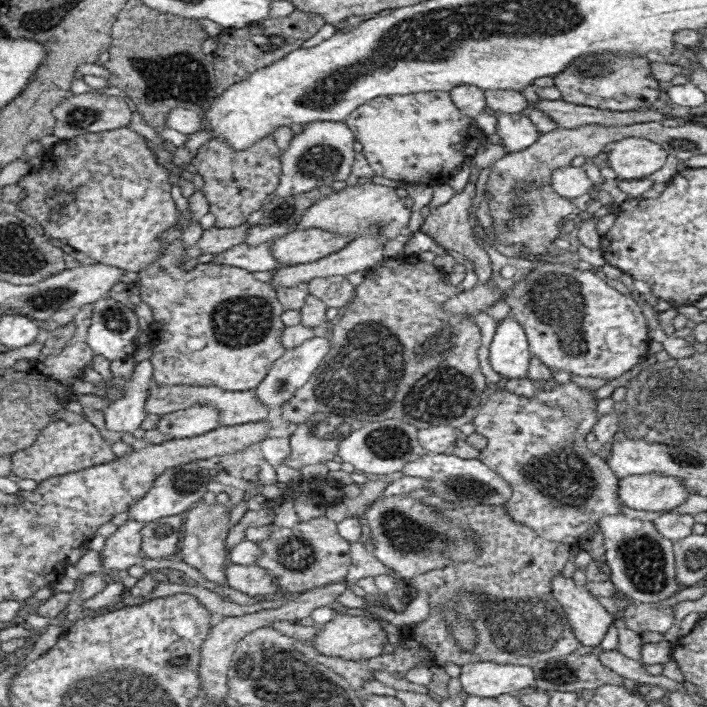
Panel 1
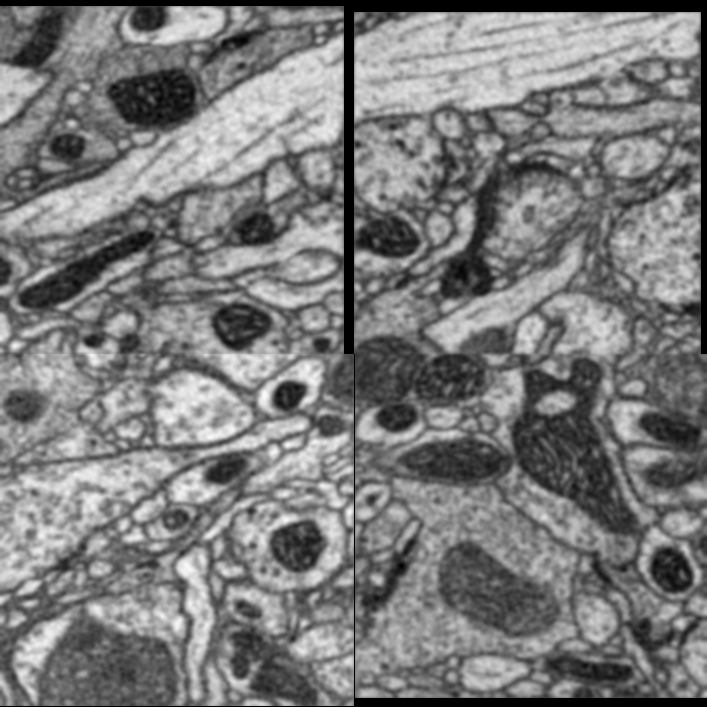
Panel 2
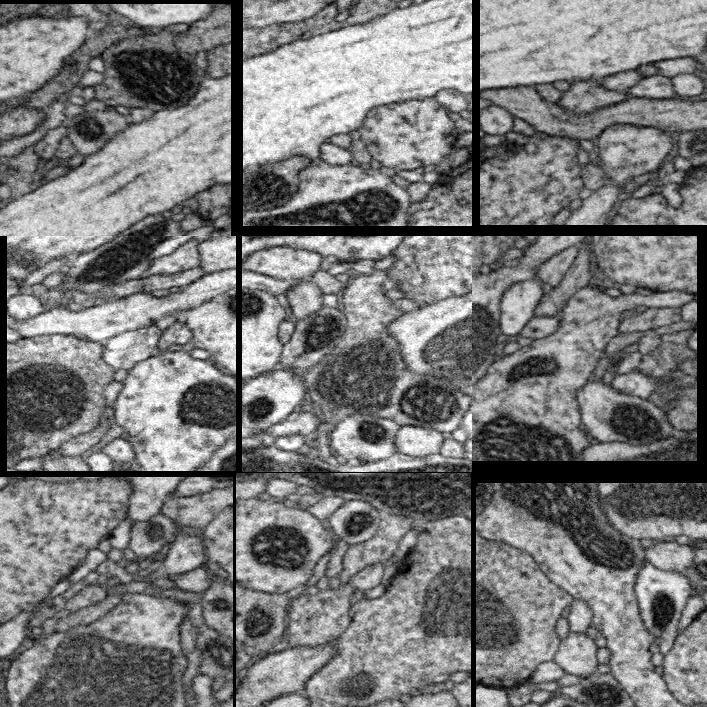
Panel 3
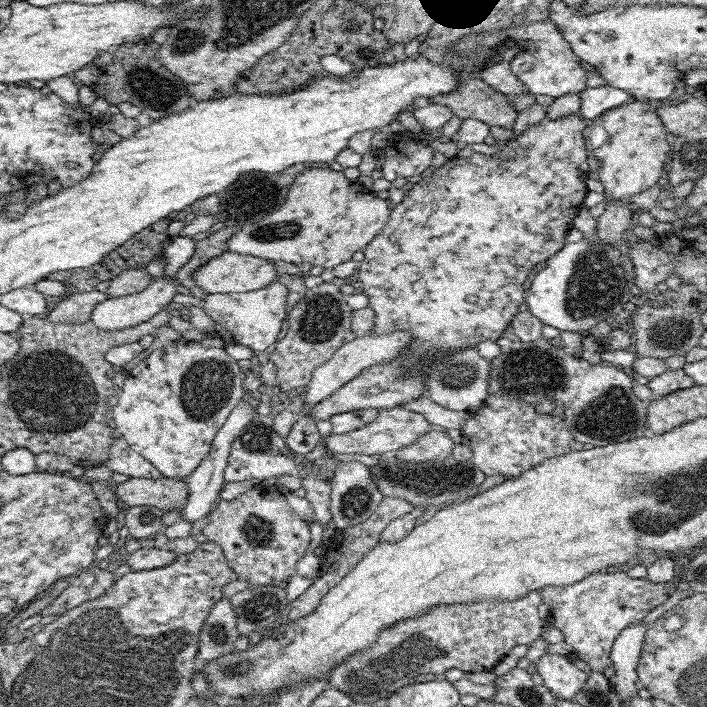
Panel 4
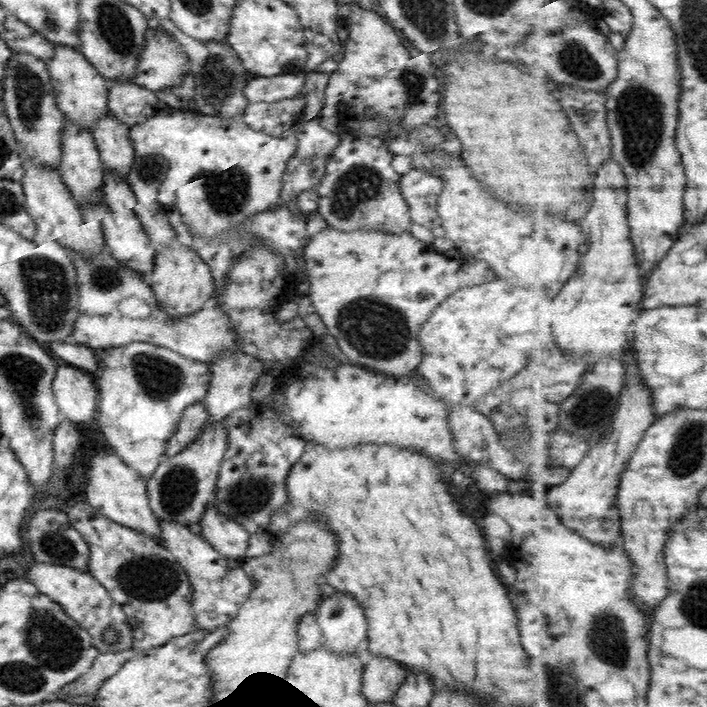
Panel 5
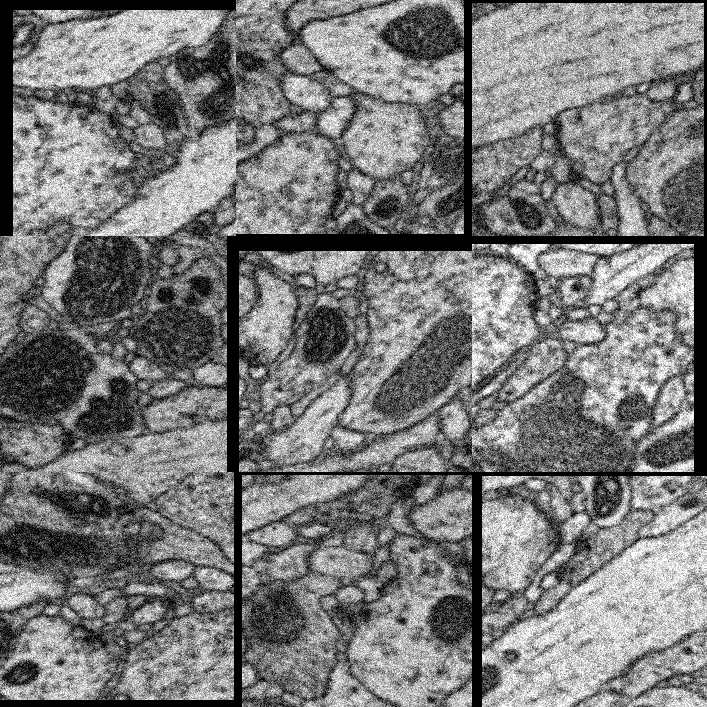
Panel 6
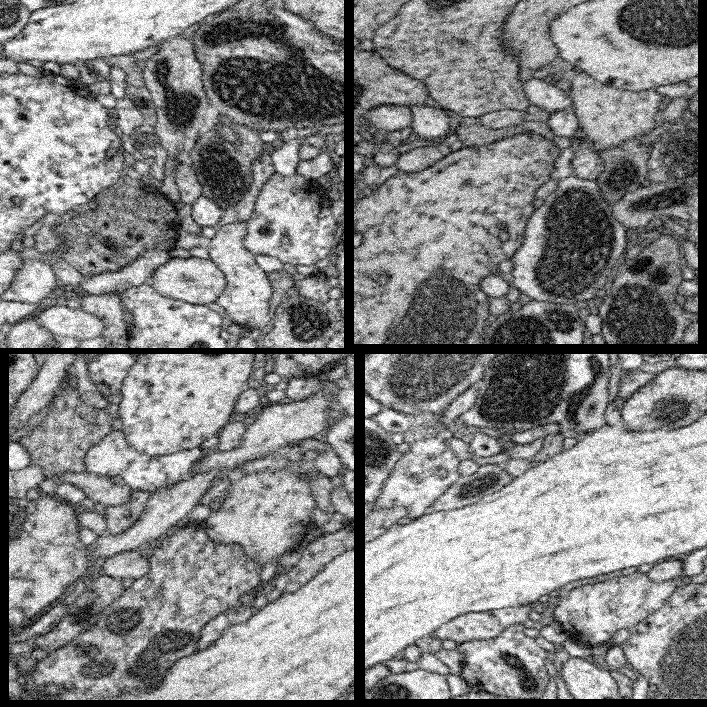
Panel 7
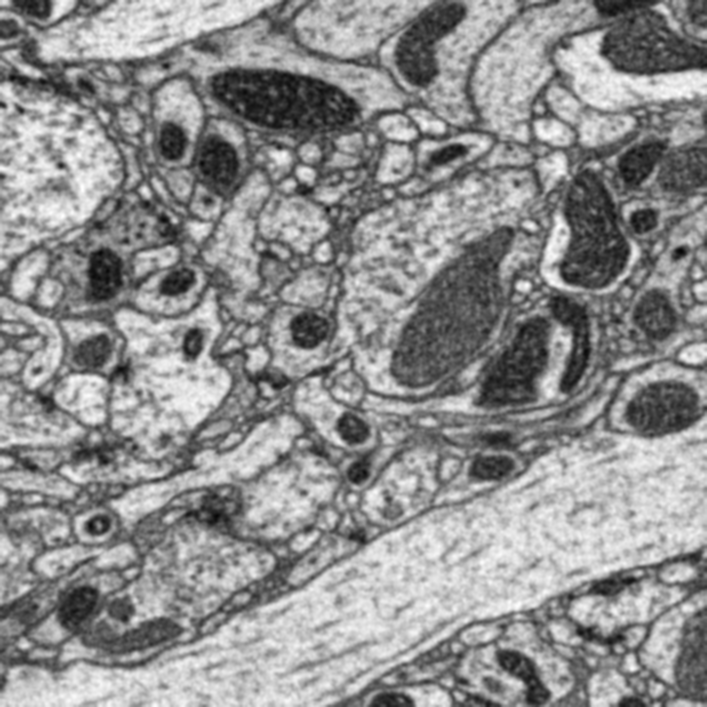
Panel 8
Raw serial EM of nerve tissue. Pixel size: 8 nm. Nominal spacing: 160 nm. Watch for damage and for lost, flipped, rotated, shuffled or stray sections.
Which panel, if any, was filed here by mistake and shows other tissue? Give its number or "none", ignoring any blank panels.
5

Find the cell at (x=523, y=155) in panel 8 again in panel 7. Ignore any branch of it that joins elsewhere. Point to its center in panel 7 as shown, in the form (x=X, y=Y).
(x=473, y=135)

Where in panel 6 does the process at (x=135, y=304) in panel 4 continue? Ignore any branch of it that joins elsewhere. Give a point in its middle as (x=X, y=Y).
(x=333, y=562)

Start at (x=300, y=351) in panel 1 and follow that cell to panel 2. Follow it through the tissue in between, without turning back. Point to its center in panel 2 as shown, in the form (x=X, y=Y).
(x=298, y=387)

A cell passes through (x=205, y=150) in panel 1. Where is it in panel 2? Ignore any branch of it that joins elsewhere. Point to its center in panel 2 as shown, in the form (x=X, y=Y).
(x=204, y=213)

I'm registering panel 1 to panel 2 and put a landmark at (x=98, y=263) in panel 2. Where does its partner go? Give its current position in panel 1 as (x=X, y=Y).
(x=128, y=251)

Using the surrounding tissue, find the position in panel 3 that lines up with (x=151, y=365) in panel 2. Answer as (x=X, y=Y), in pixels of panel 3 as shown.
(x=147, y=369)

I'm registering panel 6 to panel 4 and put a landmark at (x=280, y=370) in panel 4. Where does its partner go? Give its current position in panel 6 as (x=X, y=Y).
(x=283, y=394)

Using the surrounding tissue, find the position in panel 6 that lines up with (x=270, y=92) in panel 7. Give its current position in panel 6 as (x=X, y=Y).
(x=44, y=549)

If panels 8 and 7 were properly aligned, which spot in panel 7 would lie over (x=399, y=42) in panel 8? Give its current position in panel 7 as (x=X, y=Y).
(x=389, y=30)

